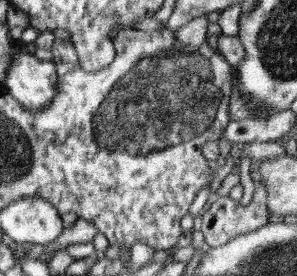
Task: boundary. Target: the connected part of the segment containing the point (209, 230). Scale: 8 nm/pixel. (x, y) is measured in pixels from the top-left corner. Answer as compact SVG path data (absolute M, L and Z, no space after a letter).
M261 182L247 206L243 206L240 201L234 200L230 196L217 199L203 216L201 232L203 232L205 241L210 247L218 247L239 235L265 227L265 224L269 223L271 215L267 205L267 185Z

